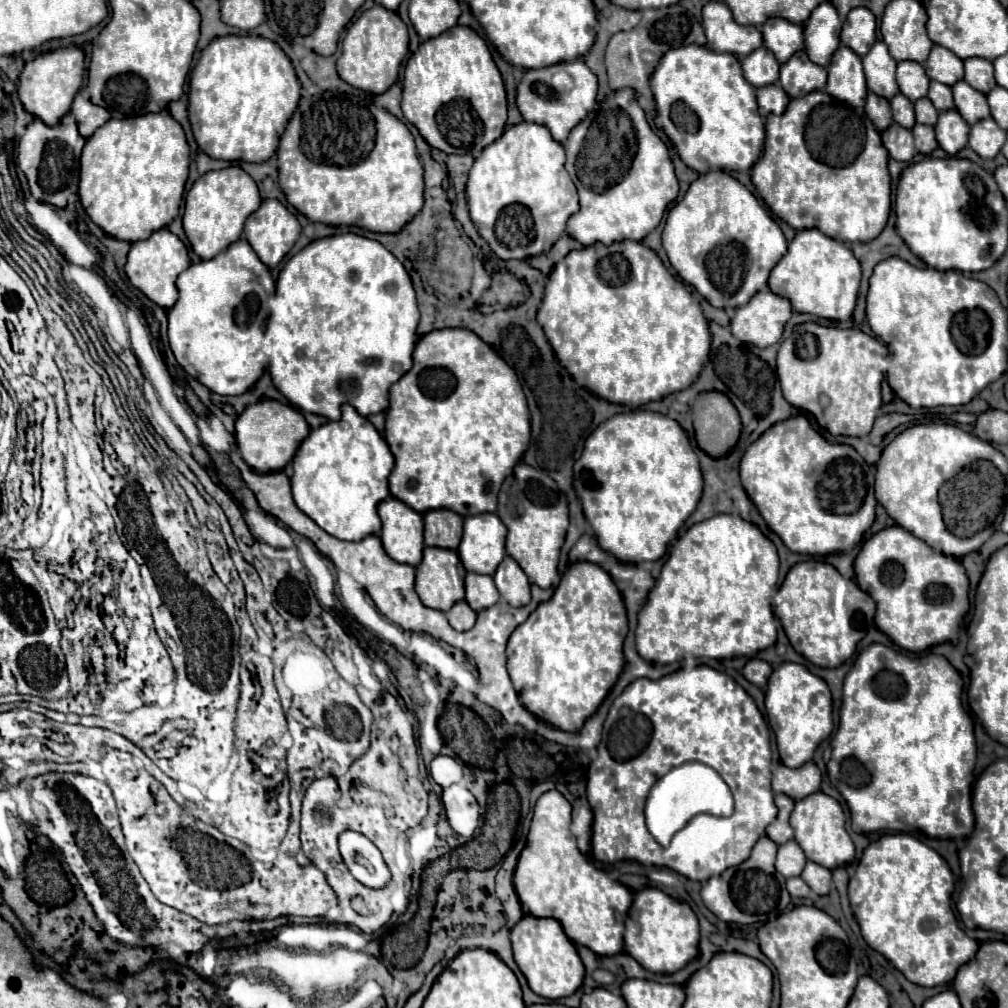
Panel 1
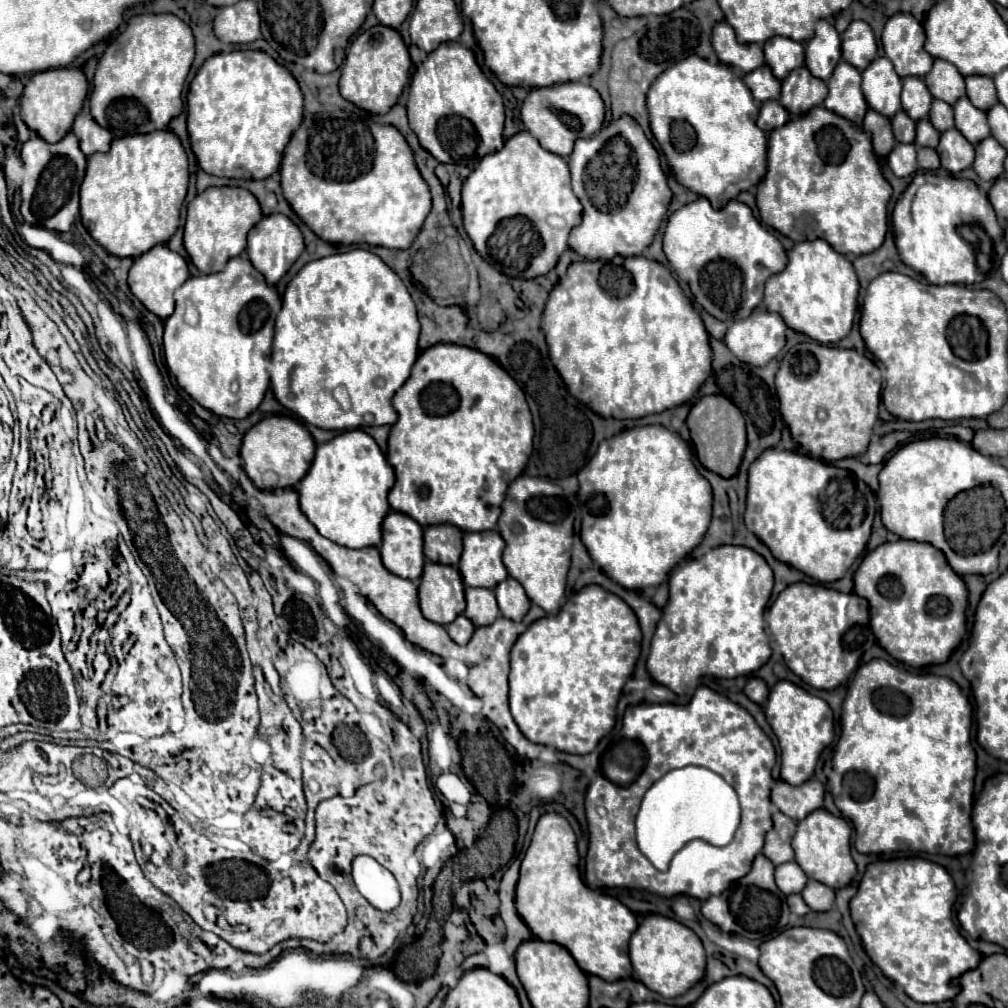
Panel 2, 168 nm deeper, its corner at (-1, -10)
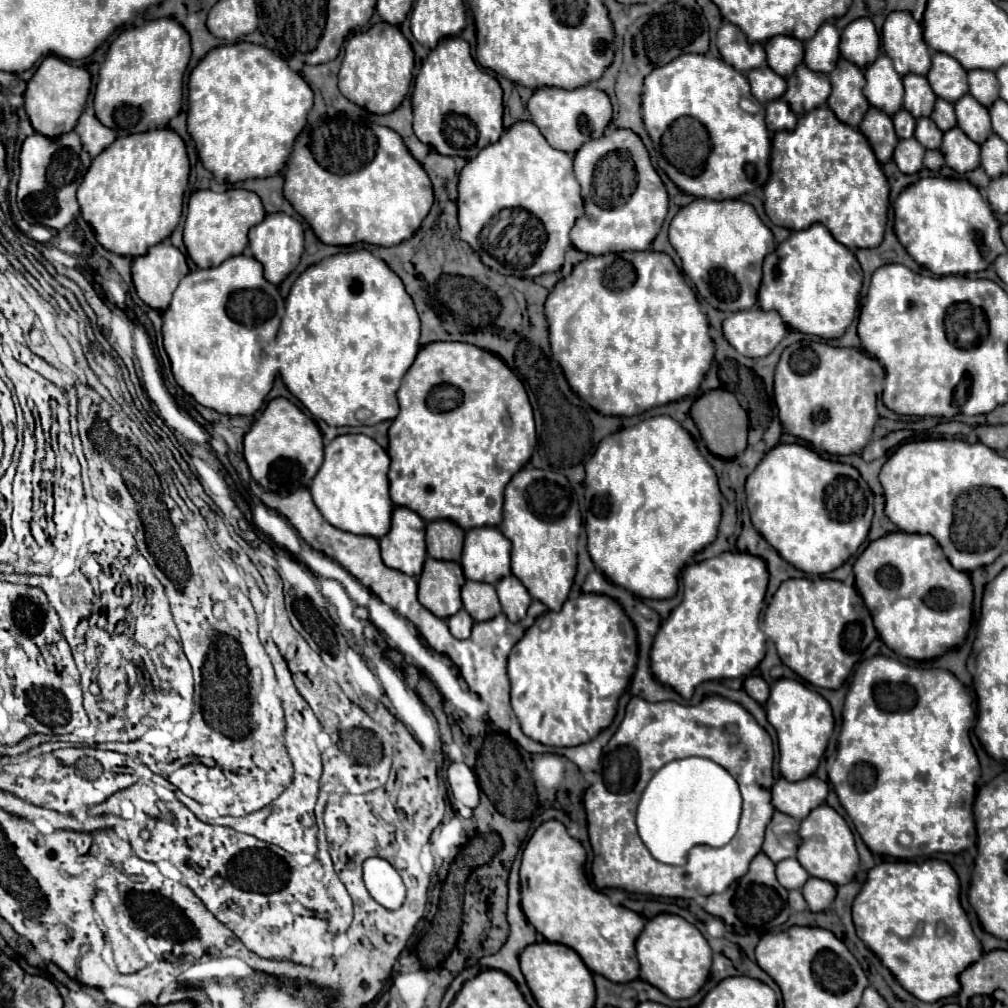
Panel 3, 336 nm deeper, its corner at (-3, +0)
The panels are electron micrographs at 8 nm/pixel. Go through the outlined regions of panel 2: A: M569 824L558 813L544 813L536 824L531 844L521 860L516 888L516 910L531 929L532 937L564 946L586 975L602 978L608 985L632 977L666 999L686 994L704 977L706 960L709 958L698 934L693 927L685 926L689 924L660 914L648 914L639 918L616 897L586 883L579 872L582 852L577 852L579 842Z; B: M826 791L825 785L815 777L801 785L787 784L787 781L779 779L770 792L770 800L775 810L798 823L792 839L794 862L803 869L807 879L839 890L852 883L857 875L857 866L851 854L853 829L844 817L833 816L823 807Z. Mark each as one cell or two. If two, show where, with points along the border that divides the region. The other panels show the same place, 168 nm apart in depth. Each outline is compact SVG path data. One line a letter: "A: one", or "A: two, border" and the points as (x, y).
A: two, border (639, 918), (637, 926), (628, 939), (628, 957), (632, 967), (632, 976)
B: two, border (823, 808), (814, 809), (797, 822)

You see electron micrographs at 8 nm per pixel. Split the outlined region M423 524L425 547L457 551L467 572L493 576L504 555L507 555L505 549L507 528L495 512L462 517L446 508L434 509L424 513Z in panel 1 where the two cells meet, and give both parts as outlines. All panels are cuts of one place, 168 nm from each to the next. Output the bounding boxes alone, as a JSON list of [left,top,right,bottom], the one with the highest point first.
[[423,508,464,550],[458,512,507,576]]

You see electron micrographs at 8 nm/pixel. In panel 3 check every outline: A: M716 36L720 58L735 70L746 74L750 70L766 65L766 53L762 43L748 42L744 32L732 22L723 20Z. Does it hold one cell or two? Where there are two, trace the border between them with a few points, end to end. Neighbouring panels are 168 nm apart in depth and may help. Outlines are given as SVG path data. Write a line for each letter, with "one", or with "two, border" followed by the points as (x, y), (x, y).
A: one

